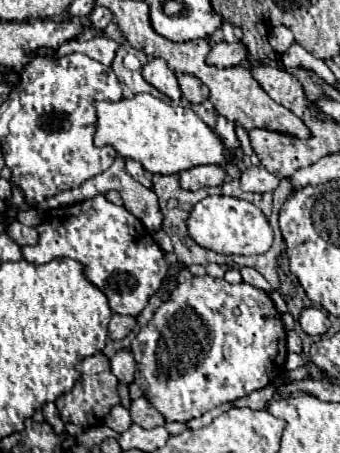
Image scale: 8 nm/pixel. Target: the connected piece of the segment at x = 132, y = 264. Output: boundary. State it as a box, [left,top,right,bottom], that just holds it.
[21,195,169,317]

